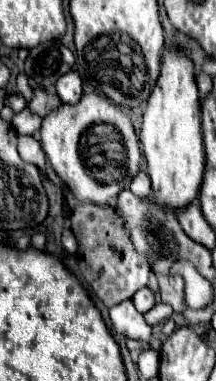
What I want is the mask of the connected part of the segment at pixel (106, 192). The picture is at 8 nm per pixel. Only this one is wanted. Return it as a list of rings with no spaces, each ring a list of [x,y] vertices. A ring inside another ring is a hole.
[[[84,93],[82,99],[76,103],[76,105],[60,105],[58,111],[54,111],[54,115],[48,115],[44,121],[42,121],[42,149],[52,165],[52,169],[56,171],[56,175],[66,183],[66,187],[76,195],[78,201],[82,203],[98,203],[98,205],[104,205],[104,203],[112,203],[116,199],[116,195],[128,187],[128,183],[136,177],[140,165],[138,165],[138,159],[140,155],[134,155],[134,153],[128,153],[122,157],[122,169],[120,169],[120,175],[118,179],[112,179],[108,183],[98,183],[96,179],[90,177],[90,171],[84,167],[84,161],[80,157],[80,135],[92,125],[92,123],[108,123],[108,125],[114,125],[118,135],[122,137],[122,145],[124,143],[140,143],[138,141],[138,135],[128,119],[126,113],[122,113],[114,103],[110,103],[104,95],[100,93]]]

